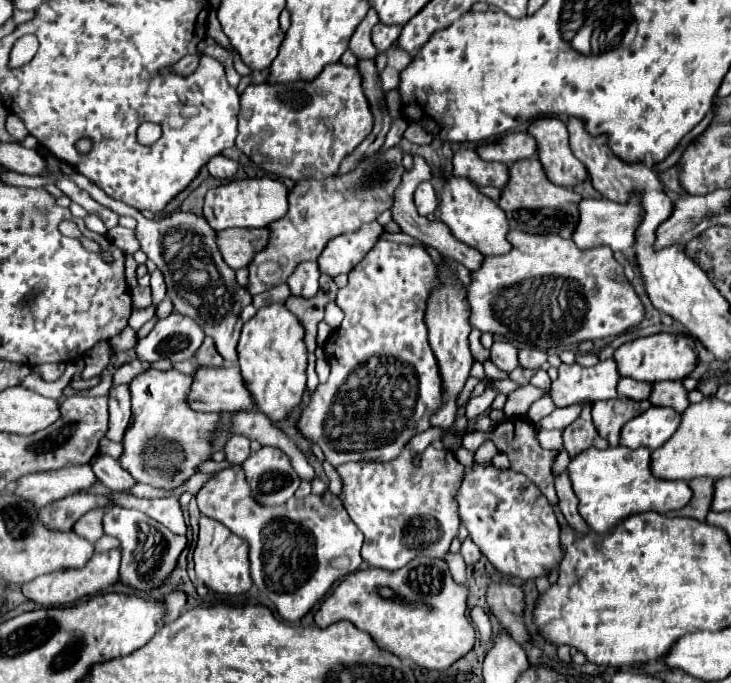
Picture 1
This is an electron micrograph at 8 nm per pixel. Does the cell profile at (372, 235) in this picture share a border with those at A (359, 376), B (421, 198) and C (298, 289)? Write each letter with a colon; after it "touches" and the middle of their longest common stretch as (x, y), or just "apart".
A: touches (363, 256)
B: apart
C: touches (319, 266)

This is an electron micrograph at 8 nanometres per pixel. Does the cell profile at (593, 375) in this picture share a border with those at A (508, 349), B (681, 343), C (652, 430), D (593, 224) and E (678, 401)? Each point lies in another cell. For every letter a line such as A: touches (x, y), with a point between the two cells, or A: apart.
A: apart
B: touches (616, 366)
C: apart
D: apart
E: apart

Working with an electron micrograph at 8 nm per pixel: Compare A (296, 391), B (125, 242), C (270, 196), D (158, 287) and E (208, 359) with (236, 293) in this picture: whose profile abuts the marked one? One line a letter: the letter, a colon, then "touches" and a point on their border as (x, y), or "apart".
A: touches (237, 343)
B: touches (137, 239)
C: touches (208, 223)
D: touches (164, 279)
E: touches (216, 348)

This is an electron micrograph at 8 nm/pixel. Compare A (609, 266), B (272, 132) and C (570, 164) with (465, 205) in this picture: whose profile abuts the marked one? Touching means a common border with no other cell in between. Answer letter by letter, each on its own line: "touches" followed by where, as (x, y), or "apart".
A: touches (504, 253)
B: apart
C: apart

